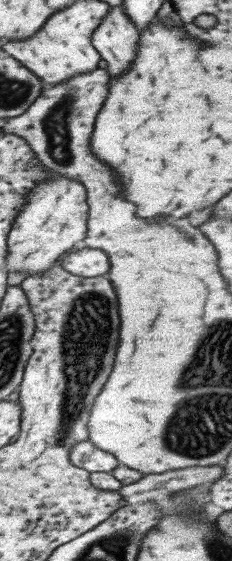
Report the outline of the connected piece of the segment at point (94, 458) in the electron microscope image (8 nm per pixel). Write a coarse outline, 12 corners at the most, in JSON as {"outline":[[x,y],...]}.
{"outline":[[89,440],[76,443],[69,458],[90,473],[111,472],[116,456]]}

